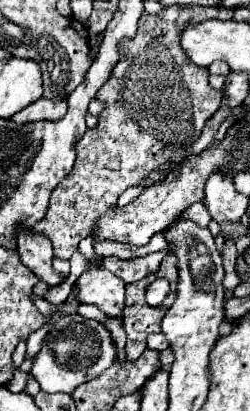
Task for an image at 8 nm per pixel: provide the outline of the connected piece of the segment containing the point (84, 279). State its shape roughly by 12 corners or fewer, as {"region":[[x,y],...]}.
{"region":[[104,267],[76,281],[80,303],[124,311],[126,283]]}

